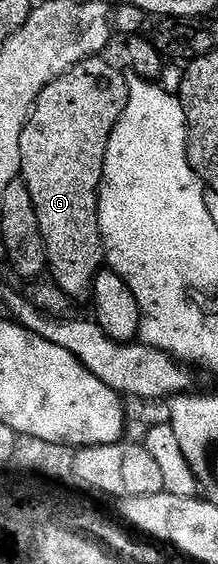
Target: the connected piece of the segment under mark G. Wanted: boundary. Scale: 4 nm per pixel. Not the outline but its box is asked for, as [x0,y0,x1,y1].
[21,59,127,300]

